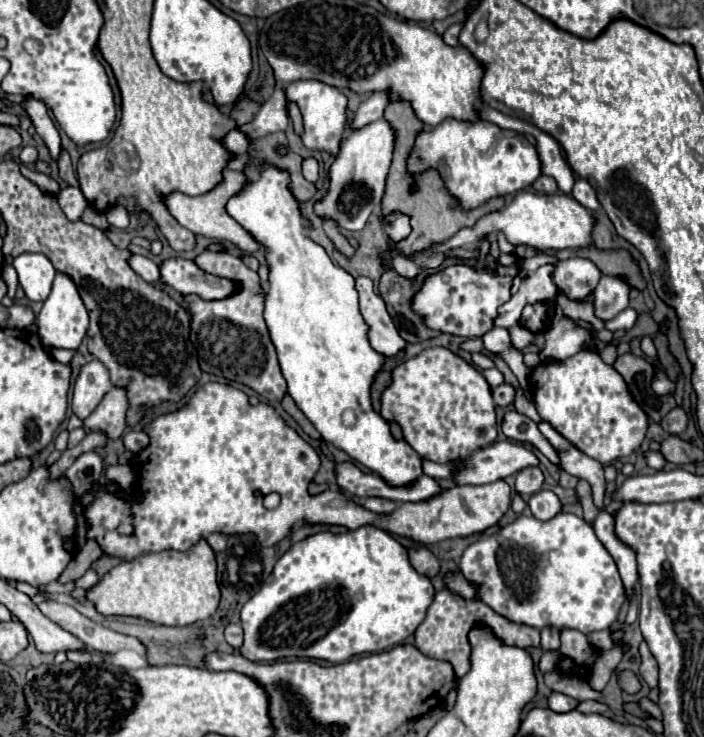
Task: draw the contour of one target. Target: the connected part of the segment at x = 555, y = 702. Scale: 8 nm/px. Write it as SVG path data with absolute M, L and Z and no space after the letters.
M552 692L550 698L548 698L548 706L550 706L554 712L560 712L560 714L574 710L578 704L580 704L578 700L574 700L574 698L566 696L566 694L560 694L560 692Z

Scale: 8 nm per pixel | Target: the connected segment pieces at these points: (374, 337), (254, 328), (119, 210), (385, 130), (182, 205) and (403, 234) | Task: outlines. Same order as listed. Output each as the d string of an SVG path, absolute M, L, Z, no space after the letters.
M356 278L356 292L360 296L360 312L370 326L368 338L376 352L384 356L396 356L406 350L406 340L400 336L392 316L386 310L386 302L376 292L370 278Z
M204 252L196 258L196 264L210 274L226 276L242 284L240 292L226 300L208 302L194 294L186 296L192 316L190 340L198 348L202 348L202 360L198 360L200 368L208 374L224 376L232 382L246 384L270 402L280 402L286 394L286 380L280 372L276 350L262 318L264 292L258 274L250 270L238 256L226 252Z
M114 206L114 208L110 208L110 210L106 212L106 218L108 218L110 226L120 228L120 230L128 228L128 224L130 224L130 216L128 216L128 210L126 210L124 206Z
M384 118L354 130L344 140L340 154L330 168L330 192L314 206L316 214L322 218L332 218L342 230L362 230L368 216L374 212L384 196L386 176L394 154L394 142L396 130Z
M224 170L224 180L210 192L202 194L202 196L186 196L180 192L170 194L168 198L164 198L170 214L188 230L192 230L194 234L218 240L218 242L230 242L236 248L240 248L240 252L256 252L262 248L260 242L256 242L250 232L246 232L228 212L226 212L226 202L236 196L236 192L240 192L240 188L244 188L244 184L248 184L248 176L244 172L234 172L234 170Z
M390 212L380 222L382 222L382 228L384 228L384 232L386 232L386 236L390 238L392 244L398 244L400 240L406 240L408 234L412 232L410 216L402 214L402 212Z

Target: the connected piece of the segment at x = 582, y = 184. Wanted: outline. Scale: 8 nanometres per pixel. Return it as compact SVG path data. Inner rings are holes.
M576 180L574 184L574 190L572 190L572 196L582 204L586 206L588 210L598 210L600 208L600 202L596 198L596 190L586 182L586 180Z

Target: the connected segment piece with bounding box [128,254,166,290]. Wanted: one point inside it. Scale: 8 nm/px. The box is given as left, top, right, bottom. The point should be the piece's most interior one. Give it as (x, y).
(146, 268)

